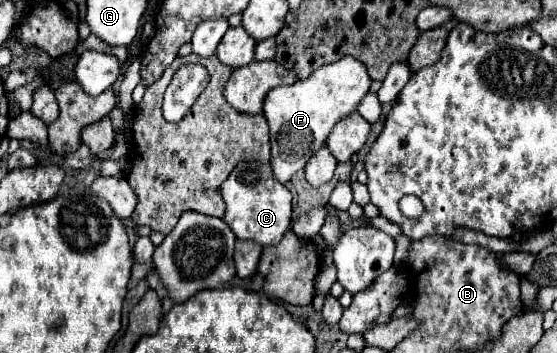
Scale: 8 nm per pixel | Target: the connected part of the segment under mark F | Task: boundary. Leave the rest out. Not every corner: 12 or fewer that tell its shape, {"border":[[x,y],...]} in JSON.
{"border":[[340,57],[266,95],[272,171],[302,169],[370,91]]}

